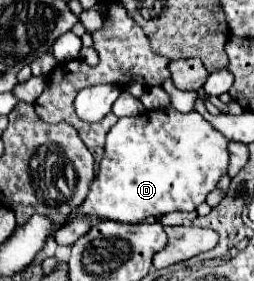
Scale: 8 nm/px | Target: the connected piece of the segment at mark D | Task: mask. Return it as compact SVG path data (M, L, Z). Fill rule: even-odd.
M167 108L119 118L107 134L99 174L79 212L129 224L175 210L191 212L205 202L205 196L227 172L227 142L199 112L181 114Z

